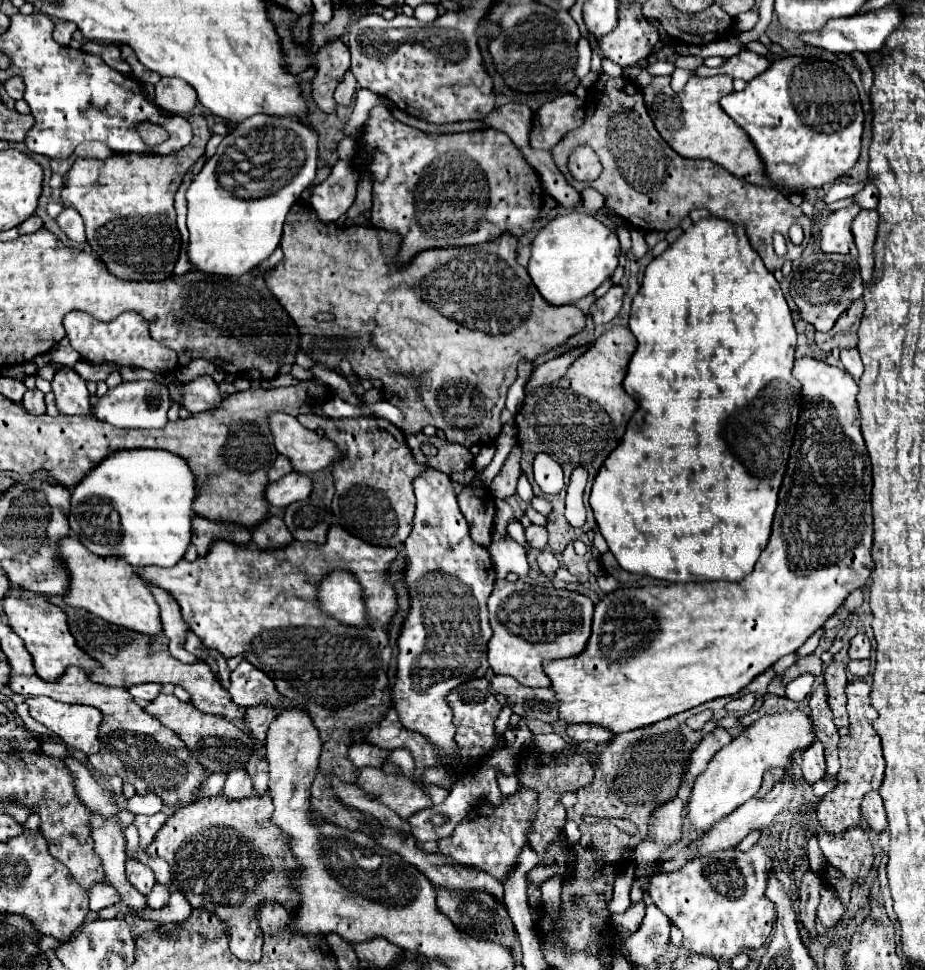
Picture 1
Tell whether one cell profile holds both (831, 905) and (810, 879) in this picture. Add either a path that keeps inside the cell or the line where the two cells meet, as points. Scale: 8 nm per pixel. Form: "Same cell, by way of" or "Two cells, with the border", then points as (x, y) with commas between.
Two cells, with the border (817, 921), (816, 910), (820, 903), (821, 889), (825, 886), (825, 884)

